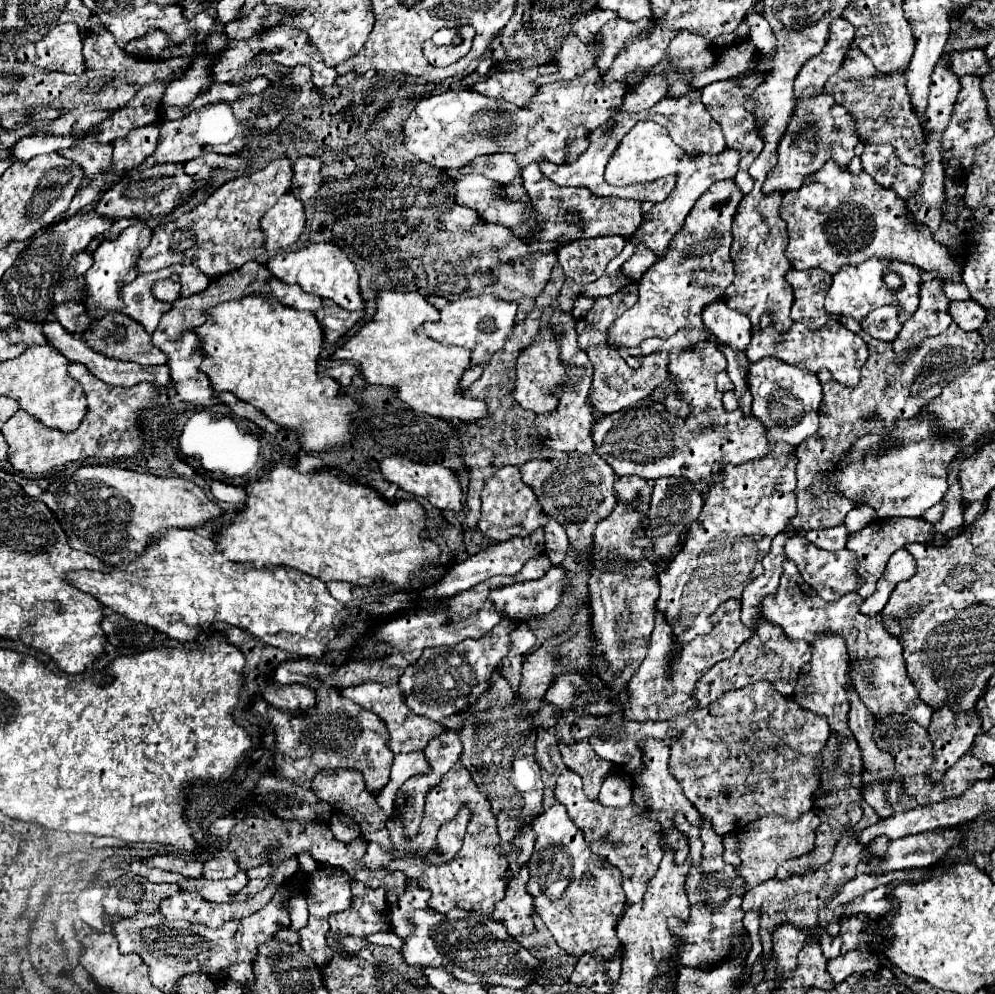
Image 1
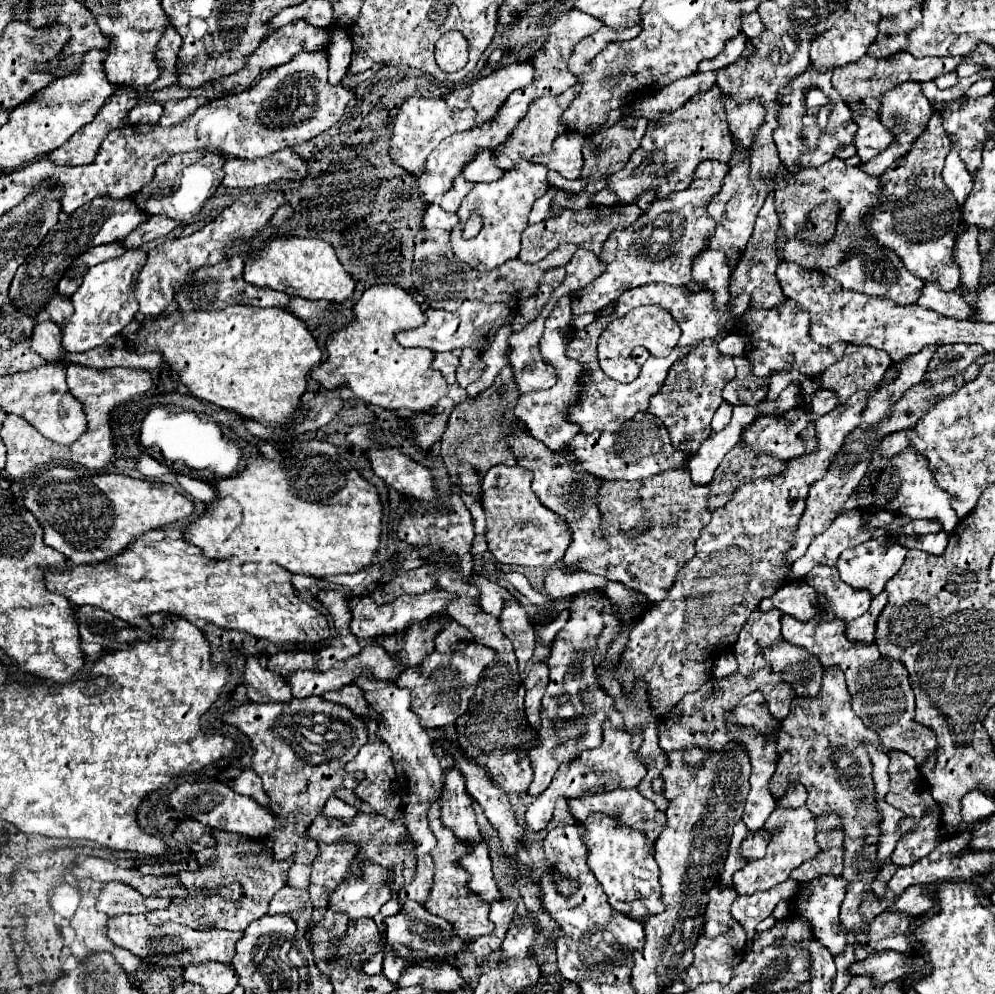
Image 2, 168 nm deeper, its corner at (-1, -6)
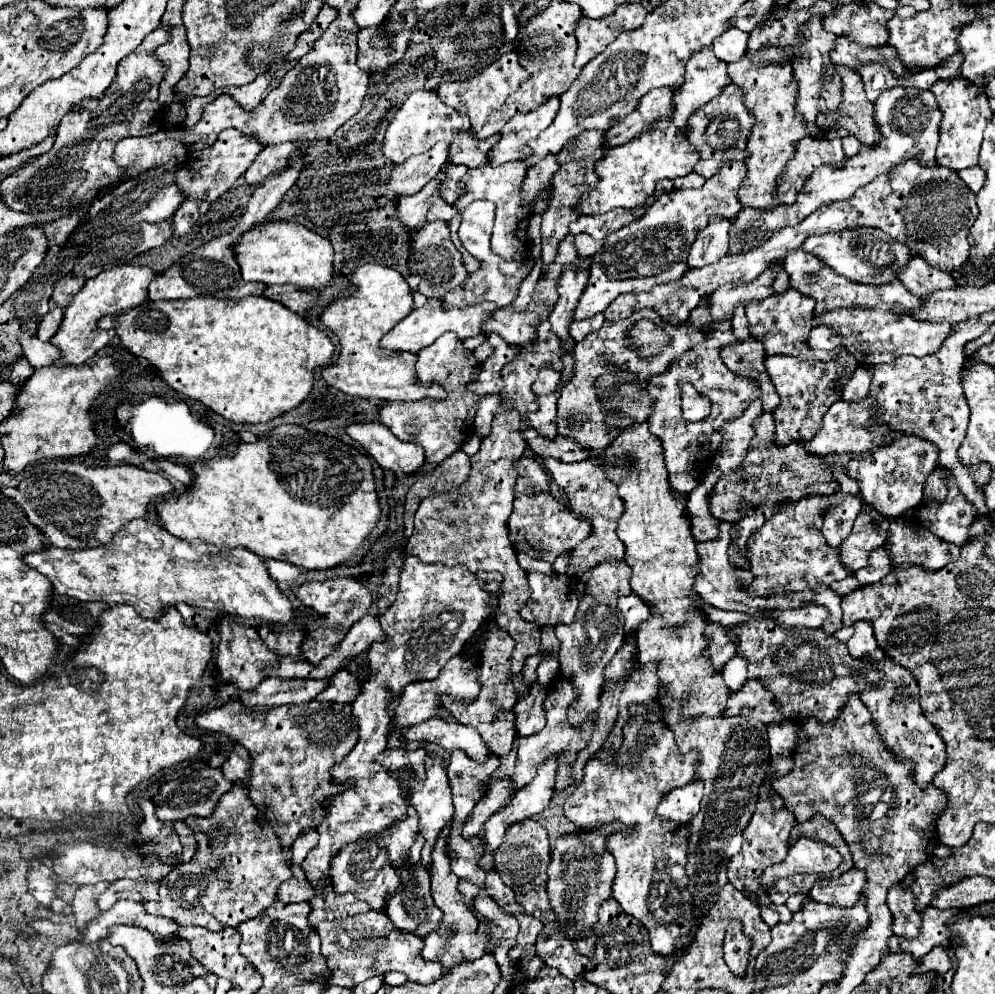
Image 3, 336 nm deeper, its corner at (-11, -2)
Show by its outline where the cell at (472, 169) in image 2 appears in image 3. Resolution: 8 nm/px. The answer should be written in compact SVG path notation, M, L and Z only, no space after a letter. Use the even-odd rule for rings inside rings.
M462 131L462 133L454 135L448 161L452 165L466 165L470 169L478 167L478 165L488 165L488 161L486 161L488 149L492 149L498 143L498 137L500 135L492 135L488 139L478 139L476 135Z

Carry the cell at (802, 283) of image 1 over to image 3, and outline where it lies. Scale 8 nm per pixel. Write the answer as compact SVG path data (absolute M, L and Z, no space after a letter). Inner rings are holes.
M802 249L788 253L782 265L790 277L790 287L816 301L814 315L818 325L828 325L832 329L838 329L844 339L856 337L858 343L844 343L844 347L854 357L858 357L858 361L864 361L864 365L868 367L890 363L902 355L924 357L928 353L938 351L938 345L942 345L942 341L950 335L950 325L914 321L914 317L910 317L908 313L896 315L892 311L896 303L904 305L906 309L914 309L914 305L918 305L920 301L920 297L914 297L900 281L892 281L886 285L854 283L842 275L836 275L824 261ZM856 305L866 309L854 309Z

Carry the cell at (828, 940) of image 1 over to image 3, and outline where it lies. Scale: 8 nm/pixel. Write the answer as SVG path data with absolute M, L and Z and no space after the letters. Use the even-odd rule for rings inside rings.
M852 867L850 871L842 873L838 879L834 877L820 877L810 891L810 897L818 903L828 903L836 907L850 907L858 901L862 887L866 883L866 875L862 869Z

